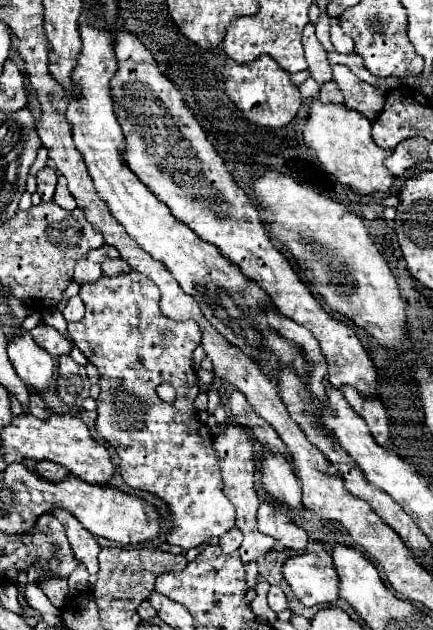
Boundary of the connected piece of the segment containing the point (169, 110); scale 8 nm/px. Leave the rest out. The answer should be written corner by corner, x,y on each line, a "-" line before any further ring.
117,28
115,56
119,68
111,80
111,90
115,116
127,142
125,160
129,168
163,204
169,206
175,218
191,226
201,240
217,246
219,252
239,266
245,276
257,282
283,316
315,334
329,364
331,386
339,388
349,384
365,398
377,396
377,370
353,328
331,318
321,308
309,288
293,272
287,258
271,244
257,208
233,182
225,162
207,140
203,128
181,100
181,94
175,90
171,80
159,72
151,52
131,32

